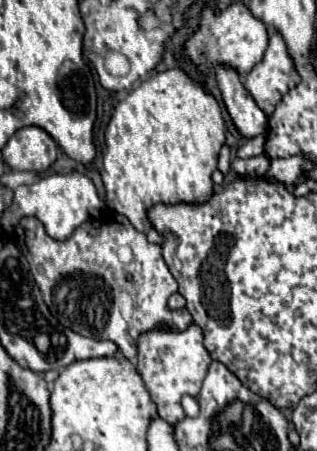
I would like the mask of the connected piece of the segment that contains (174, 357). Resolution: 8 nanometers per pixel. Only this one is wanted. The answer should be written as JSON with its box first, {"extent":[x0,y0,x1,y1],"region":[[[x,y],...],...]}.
{"extent":[137,324,211,424],"region":[[[191,324],[185,332],[165,332],[165,330],[147,332],[137,340],[137,350],[139,350],[137,372],[143,378],[143,384],[151,400],[157,404],[159,416],[169,424],[175,424],[185,416],[181,408],[181,396],[185,394],[197,396],[201,382],[207,374],[207,368],[211,364],[209,352],[203,346],[201,328]]]}

